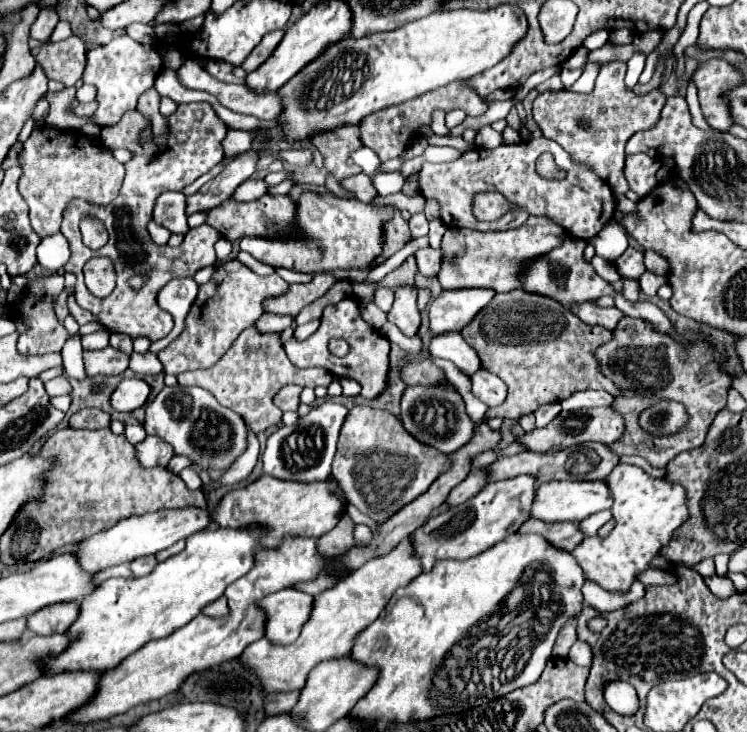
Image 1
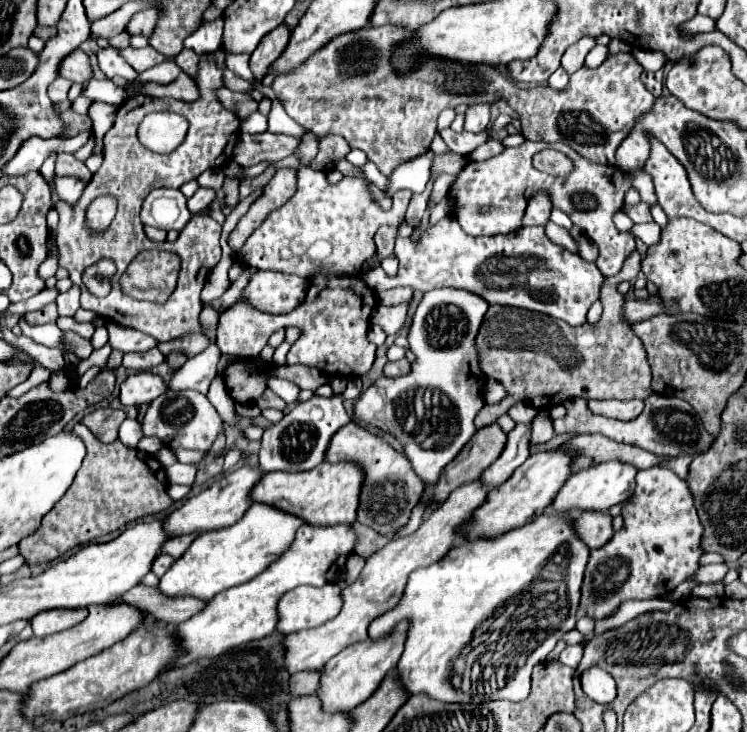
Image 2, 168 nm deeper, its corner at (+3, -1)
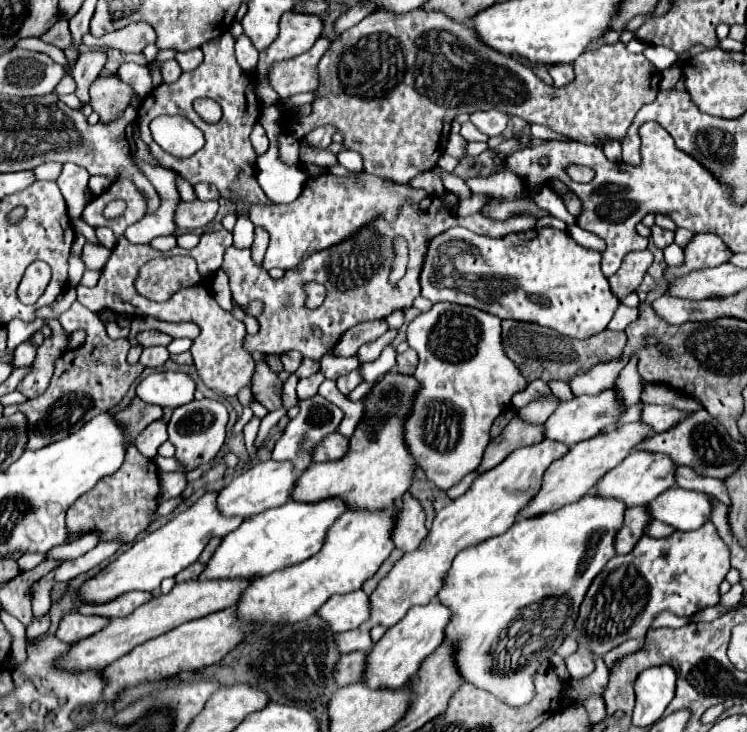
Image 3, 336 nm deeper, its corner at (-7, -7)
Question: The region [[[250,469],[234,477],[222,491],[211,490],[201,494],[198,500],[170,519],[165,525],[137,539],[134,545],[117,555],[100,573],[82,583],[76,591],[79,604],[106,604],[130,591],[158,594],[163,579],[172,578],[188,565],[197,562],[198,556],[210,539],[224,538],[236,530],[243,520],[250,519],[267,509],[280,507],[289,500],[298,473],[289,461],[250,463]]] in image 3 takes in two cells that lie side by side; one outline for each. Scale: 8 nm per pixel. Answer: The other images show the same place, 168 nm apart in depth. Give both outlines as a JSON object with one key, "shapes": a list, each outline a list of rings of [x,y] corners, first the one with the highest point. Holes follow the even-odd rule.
{"shapes":[[[[267,461],[250,463],[250,469],[242,475],[234,477],[232,483],[228,483],[222,491],[217,491],[216,508],[220,515],[227,517],[239,517],[241,520],[250,519],[263,513],[267,509],[280,507],[289,500],[298,473],[295,472],[289,461]]],[[[217,491],[201,494],[198,500],[170,519],[165,525],[137,539],[134,545],[117,555],[100,573],[82,583],[76,591],[79,604],[106,604],[130,591],[144,591],[158,594],[163,579],[172,578],[188,565],[197,562],[198,556],[210,539],[224,538],[243,523],[239,517],[220,515],[216,508]]]]}

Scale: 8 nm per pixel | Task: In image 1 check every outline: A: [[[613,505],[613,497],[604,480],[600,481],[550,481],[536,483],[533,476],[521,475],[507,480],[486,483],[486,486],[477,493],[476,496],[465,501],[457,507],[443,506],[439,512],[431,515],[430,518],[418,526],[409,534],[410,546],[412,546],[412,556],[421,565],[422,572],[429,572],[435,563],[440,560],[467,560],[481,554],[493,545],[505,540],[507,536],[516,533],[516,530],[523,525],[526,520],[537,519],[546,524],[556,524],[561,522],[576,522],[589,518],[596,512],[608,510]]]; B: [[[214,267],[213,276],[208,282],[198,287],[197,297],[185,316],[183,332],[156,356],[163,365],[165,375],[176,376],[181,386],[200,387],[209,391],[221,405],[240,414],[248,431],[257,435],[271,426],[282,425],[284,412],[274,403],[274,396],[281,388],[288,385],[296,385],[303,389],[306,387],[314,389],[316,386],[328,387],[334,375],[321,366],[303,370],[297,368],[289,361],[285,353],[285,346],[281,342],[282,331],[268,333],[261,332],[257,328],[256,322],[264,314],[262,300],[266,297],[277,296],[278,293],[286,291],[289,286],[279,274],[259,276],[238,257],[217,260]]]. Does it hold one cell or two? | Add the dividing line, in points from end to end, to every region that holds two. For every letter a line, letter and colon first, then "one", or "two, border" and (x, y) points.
A: two, border (536, 483), (530, 503), (530, 518)
B: two, border (255, 325), (247, 327), (232, 342), (227, 351), (210, 367), (185, 370), (176, 376)

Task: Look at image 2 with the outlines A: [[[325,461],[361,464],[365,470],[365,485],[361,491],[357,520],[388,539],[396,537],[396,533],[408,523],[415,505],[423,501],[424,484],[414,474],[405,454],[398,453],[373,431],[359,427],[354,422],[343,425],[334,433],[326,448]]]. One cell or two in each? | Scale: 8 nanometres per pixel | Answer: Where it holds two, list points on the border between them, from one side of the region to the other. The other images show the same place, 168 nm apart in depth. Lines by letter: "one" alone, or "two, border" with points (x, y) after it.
A: one

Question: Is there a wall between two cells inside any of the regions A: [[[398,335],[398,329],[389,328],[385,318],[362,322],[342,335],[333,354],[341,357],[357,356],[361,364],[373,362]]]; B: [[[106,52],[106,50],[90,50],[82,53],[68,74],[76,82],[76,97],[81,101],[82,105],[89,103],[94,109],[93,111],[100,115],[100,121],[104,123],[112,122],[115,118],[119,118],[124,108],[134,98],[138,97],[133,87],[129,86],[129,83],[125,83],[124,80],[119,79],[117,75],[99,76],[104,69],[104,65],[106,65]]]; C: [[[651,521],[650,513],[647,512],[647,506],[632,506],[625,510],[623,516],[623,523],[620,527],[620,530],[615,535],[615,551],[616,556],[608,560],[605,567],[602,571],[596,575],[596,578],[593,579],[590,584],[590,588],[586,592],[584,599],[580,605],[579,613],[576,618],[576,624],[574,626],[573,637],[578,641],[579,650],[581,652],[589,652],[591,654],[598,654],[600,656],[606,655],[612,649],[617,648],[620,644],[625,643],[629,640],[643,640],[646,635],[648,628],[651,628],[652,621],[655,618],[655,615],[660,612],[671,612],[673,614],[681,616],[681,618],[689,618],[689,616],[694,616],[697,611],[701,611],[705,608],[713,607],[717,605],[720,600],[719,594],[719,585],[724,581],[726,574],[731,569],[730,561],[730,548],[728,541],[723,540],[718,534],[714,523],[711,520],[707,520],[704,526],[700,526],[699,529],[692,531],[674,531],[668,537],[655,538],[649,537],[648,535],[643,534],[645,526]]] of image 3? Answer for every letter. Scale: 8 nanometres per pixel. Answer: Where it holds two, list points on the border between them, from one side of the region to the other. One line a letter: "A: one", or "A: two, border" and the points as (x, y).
A: two, border (389, 328), (374, 340), (364, 343), (356, 351), (357, 355)
B: two, border (98, 75), (88, 88), (89, 102)
C: two, border (643, 534), (628, 552), (617, 555)

